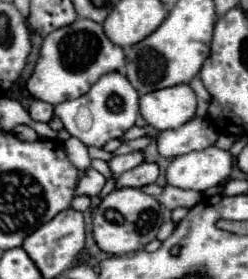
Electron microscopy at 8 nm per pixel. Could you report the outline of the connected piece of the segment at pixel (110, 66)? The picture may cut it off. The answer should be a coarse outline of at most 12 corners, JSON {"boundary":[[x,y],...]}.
{"boundary":[[87,18],[45,36],[33,98],[83,96],[125,66],[123,48]]}

